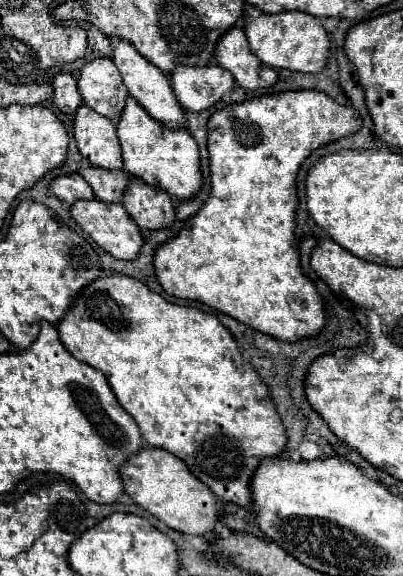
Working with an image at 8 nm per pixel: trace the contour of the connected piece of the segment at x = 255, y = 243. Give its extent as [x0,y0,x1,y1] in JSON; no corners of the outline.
[154,90,362,342]

